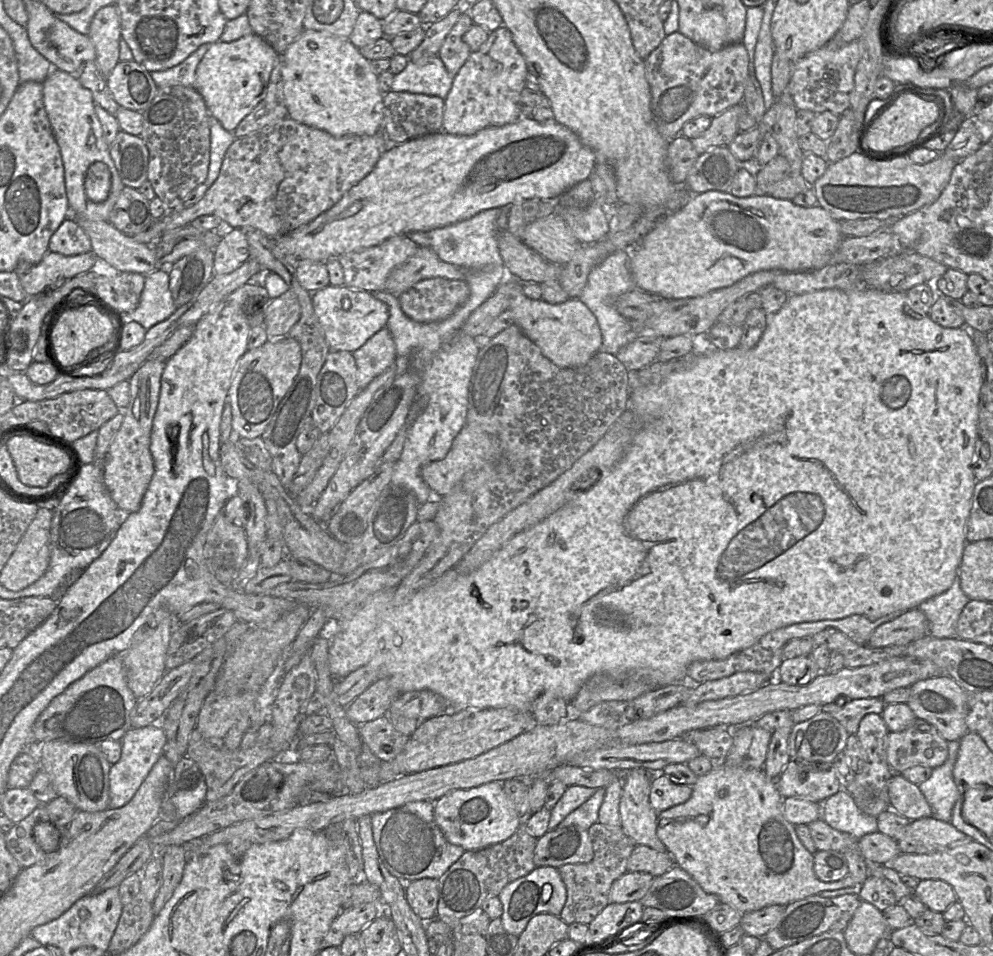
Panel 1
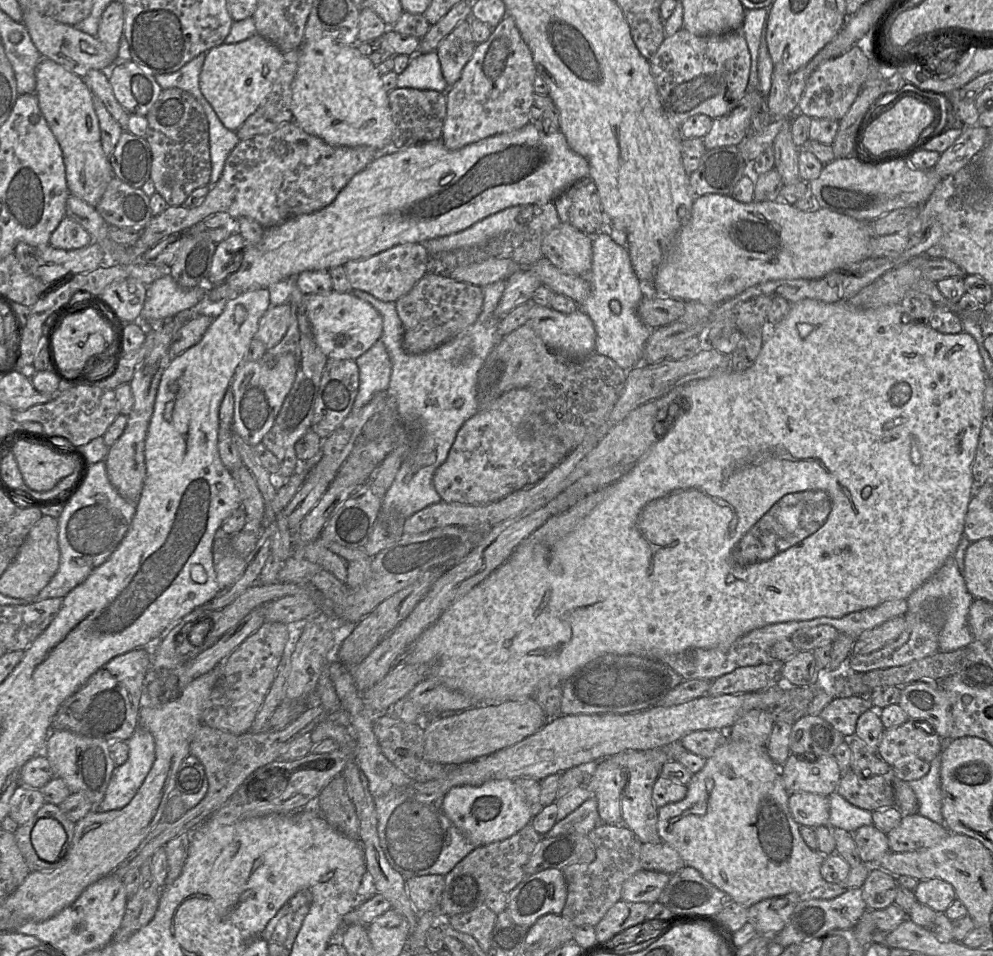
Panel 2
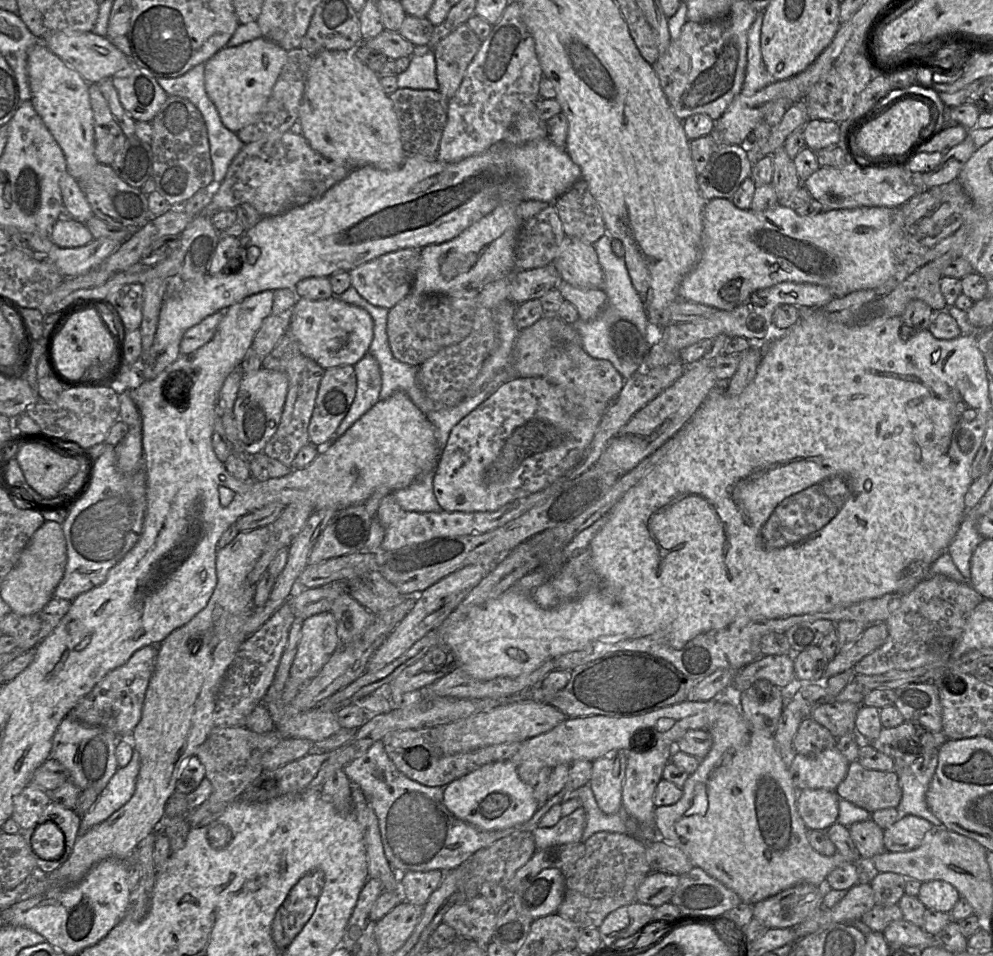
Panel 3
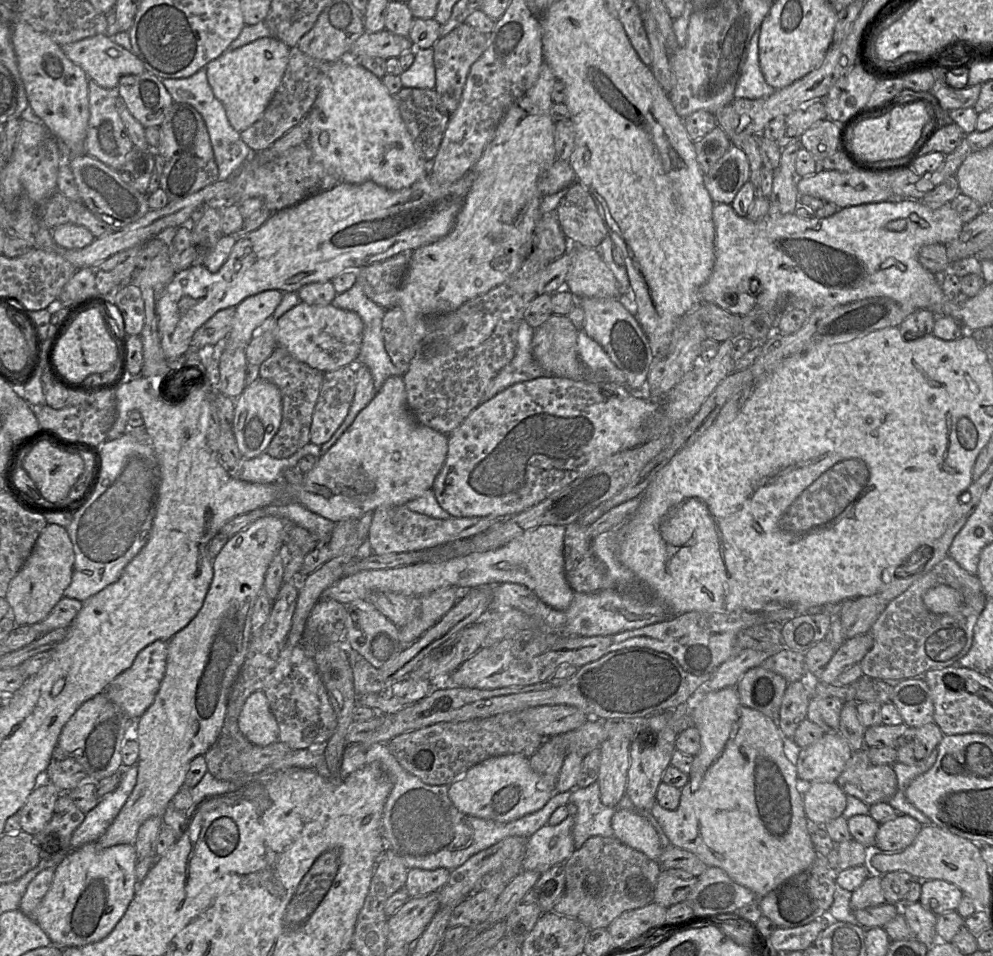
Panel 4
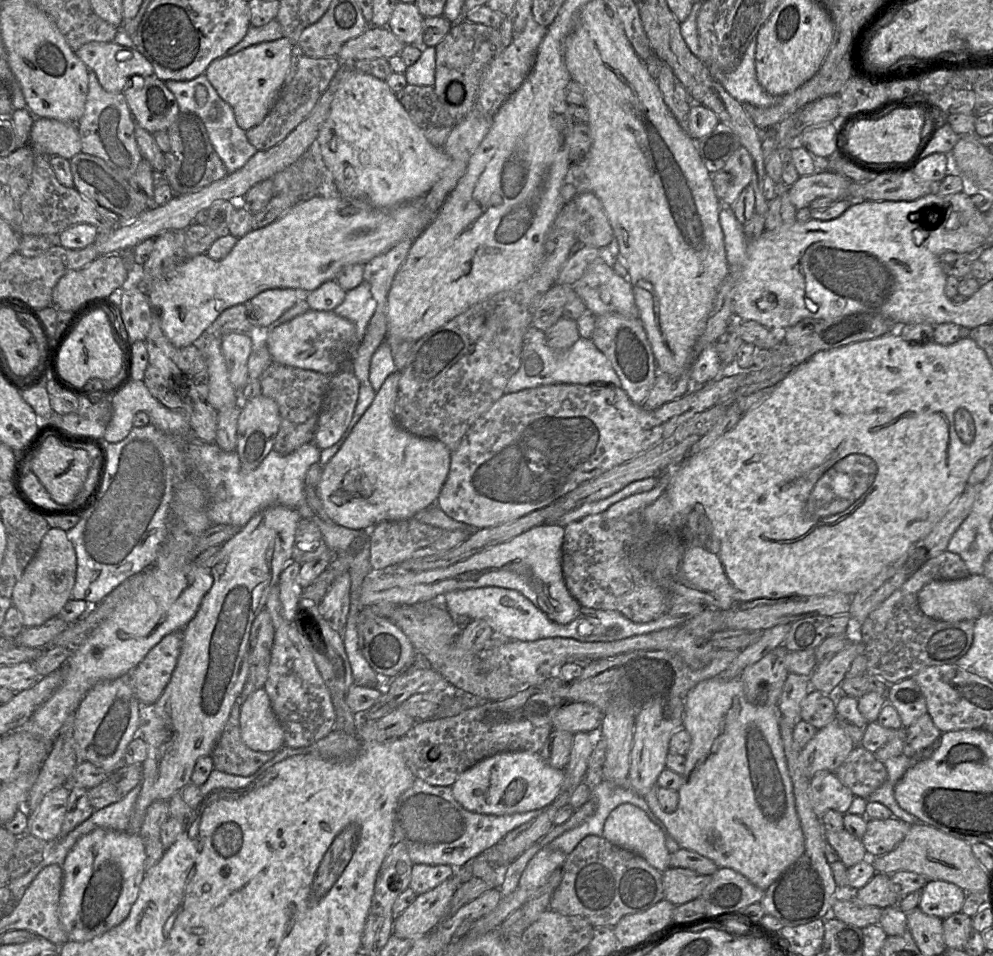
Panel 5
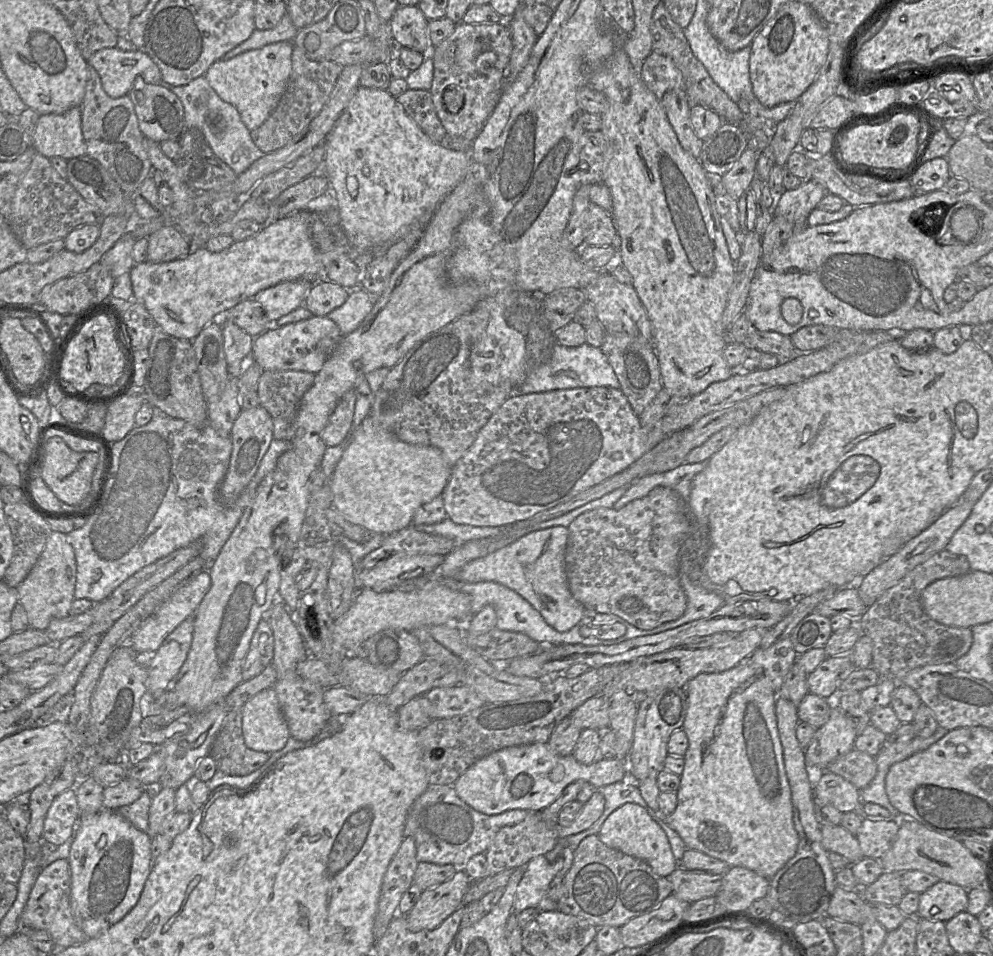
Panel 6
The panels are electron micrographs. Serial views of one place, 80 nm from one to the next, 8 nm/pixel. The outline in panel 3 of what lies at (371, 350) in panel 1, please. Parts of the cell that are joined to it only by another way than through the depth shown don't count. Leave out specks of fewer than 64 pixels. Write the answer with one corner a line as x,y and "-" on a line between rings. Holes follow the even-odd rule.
367,353
354,365
354,368
357,389
353,403
331,438
317,446
318,454
325,453
332,443
380,400
382,376
378,361

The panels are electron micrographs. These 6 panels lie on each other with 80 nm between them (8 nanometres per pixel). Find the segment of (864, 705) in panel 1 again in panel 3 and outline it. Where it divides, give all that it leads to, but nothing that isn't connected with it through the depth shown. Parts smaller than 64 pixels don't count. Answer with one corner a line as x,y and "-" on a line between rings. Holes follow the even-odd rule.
824,701
810,713
810,717
827,728
836,738
855,731
855,720
860,705
853,702

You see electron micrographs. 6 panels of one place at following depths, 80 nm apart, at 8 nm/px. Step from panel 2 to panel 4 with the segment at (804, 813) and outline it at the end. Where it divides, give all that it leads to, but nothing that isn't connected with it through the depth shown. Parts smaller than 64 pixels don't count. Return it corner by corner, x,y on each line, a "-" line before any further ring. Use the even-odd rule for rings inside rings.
813,782
803,785
805,815
812,827
823,827
839,817
847,805
847,795
835,782

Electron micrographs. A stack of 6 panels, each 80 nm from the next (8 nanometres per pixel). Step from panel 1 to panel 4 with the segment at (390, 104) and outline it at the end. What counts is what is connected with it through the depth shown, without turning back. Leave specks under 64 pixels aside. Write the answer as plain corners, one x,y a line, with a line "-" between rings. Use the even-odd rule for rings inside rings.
403,87
393,99
419,154
431,163
441,144
450,113
434,89

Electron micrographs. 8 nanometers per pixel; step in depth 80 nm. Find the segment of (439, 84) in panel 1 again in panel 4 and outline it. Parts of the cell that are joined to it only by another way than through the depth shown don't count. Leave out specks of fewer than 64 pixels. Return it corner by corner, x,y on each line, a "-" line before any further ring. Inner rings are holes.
433,47
415,49
414,62
399,77
405,88
434,89
436,77

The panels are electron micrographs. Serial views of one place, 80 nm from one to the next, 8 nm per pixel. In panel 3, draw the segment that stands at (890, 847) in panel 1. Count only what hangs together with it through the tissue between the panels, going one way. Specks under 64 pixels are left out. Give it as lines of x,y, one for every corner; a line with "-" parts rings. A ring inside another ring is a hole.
872,819
853,823
849,831
860,861
868,863
872,857
885,851
883,829

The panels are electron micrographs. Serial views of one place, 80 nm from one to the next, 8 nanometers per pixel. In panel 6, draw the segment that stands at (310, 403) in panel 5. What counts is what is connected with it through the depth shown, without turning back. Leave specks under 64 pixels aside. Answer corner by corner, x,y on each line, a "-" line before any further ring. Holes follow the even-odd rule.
263,371
257,388
259,404
271,415
273,438
292,442
294,420
315,374
305,371

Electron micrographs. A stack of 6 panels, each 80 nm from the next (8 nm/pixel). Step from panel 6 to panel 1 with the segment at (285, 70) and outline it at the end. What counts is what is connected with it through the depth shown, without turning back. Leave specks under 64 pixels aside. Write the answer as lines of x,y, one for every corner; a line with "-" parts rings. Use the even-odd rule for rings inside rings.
254,33
231,42
217,41
211,44
196,68
194,88
202,96
209,114
214,116
225,130
233,132
266,96
271,72
278,61
279,54

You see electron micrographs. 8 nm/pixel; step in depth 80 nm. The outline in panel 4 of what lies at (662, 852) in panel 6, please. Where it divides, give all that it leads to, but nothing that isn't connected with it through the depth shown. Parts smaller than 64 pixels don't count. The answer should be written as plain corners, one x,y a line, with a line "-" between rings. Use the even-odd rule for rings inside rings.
626,809
618,810
611,819
614,837
658,862
663,846
655,828
642,816

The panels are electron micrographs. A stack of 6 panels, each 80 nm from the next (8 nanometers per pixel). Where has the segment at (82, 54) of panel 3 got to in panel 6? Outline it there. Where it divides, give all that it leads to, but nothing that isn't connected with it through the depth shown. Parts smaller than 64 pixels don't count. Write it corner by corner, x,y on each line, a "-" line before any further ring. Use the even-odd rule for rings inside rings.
117,47
105,48
97,51
87,60
87,63
98,72
102,87
111,98
120,98
127,95
137,77
141,77
145,83
161,83
161,73
158,66
143,51
122,51

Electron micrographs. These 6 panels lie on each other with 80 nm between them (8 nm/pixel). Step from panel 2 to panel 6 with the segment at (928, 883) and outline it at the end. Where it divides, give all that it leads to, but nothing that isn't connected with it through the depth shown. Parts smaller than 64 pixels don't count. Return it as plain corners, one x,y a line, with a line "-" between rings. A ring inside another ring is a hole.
939,881
919,895
917,917
947,922
966,911
967,890
959,885

